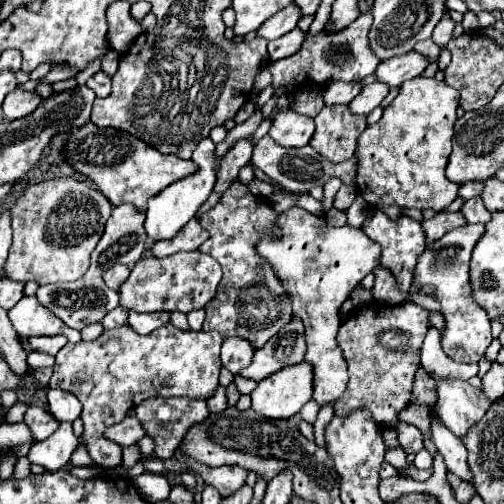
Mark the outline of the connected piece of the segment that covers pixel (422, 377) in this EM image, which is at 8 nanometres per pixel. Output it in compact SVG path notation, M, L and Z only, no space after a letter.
M421 365L417 369L417 373L415 373L411 403L427 405L427 407L433 407L433 403L435 403L435 383Z

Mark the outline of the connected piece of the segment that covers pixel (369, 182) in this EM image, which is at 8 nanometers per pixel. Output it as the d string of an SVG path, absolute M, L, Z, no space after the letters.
M419 75L399 87L399 95L383 111L383 117L375 125L369 125L357 141L357 191L369 205L381 207L387 215L401 215L403 207L417 207L421 211L428 209L425 211L436 214L435 211L443 211L457 197L459 185L445 179L445 163L451 155L457 107L459 91L449 87L445 81L437 81L435 77Z

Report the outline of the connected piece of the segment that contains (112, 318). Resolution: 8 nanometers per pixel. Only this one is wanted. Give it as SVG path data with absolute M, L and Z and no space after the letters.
M115 307L113 311L109 311L109 313L101 319L101 325L103 325L103 329L113 329L113 327L125 325L125 319L127 319L127 311L125 311L123 307Z

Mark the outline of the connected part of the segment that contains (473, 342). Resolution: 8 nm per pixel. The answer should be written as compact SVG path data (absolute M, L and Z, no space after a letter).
M463 225L435 241L435 249L427 247L413 269L413 285L417 289L433 287L433 299L441 303L445 329L441 331L441 345L447 357L457 363L477 363L491 343L491 325L487 313L475 303L469 283L469 259L477 239L483 235L483 225Z

